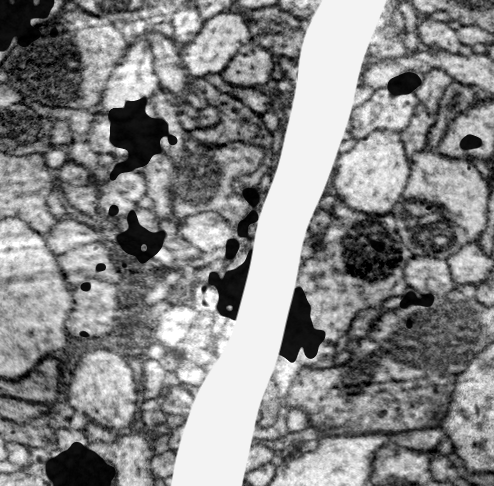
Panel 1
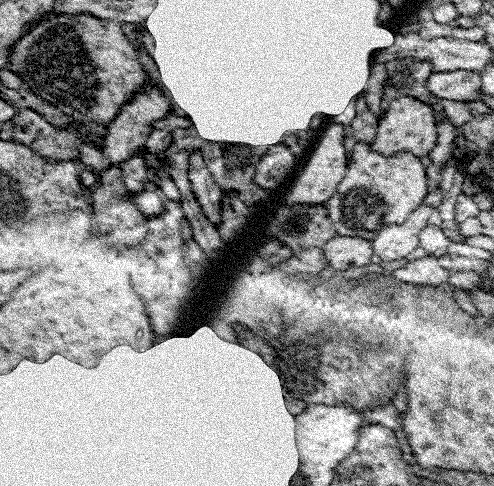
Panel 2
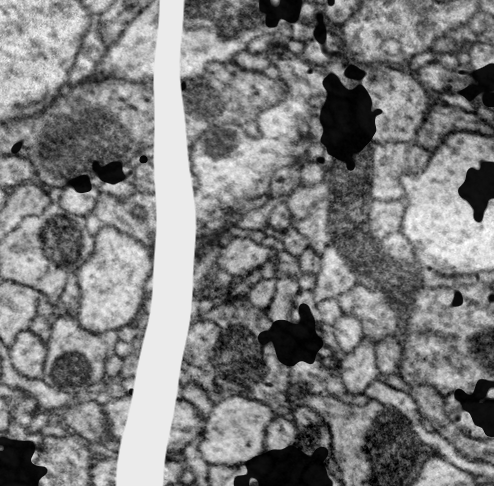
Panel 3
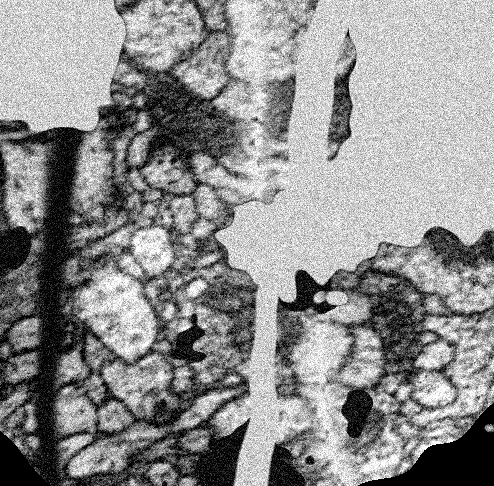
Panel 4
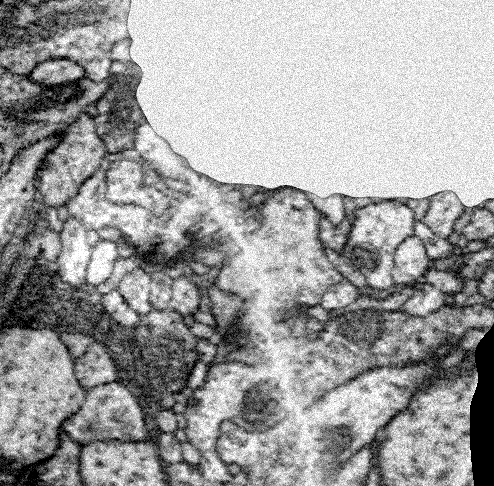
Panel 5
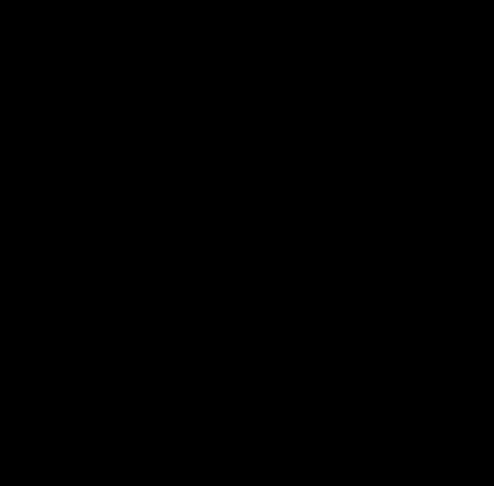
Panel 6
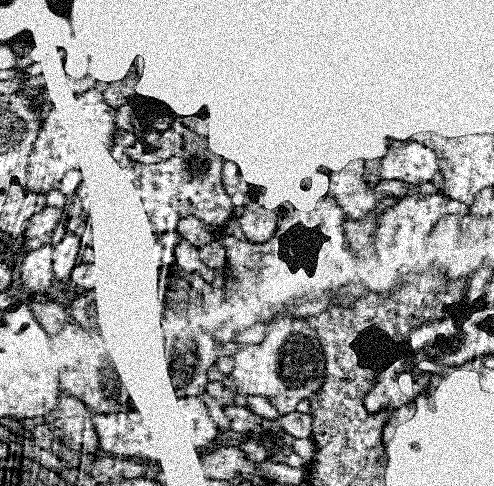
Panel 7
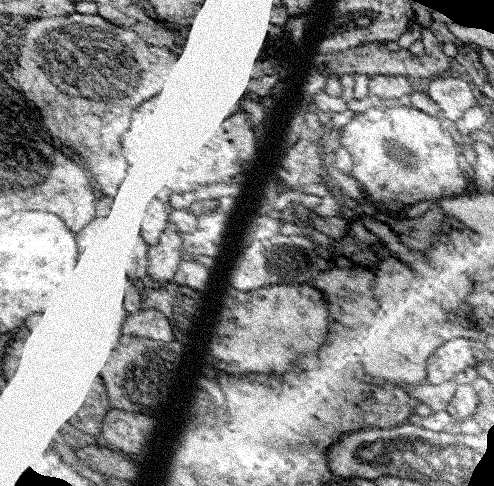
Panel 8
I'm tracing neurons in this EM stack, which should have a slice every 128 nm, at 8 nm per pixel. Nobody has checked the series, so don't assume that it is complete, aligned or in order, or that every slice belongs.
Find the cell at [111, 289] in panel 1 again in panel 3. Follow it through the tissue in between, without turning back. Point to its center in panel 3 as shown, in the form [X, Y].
[389, 161]

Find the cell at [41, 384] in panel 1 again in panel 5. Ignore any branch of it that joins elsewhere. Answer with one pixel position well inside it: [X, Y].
[62, 473]

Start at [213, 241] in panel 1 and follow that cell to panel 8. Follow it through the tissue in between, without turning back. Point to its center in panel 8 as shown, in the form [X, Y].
[282, 259]

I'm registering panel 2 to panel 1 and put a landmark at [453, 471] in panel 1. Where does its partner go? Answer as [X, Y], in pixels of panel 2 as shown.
[406, 456]

